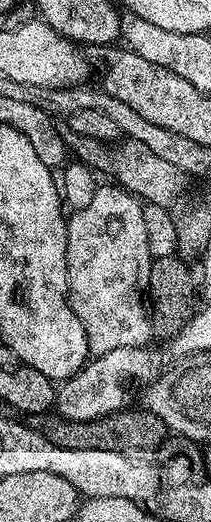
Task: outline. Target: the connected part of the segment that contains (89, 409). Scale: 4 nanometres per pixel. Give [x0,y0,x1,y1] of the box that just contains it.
[54,345,161,421]

